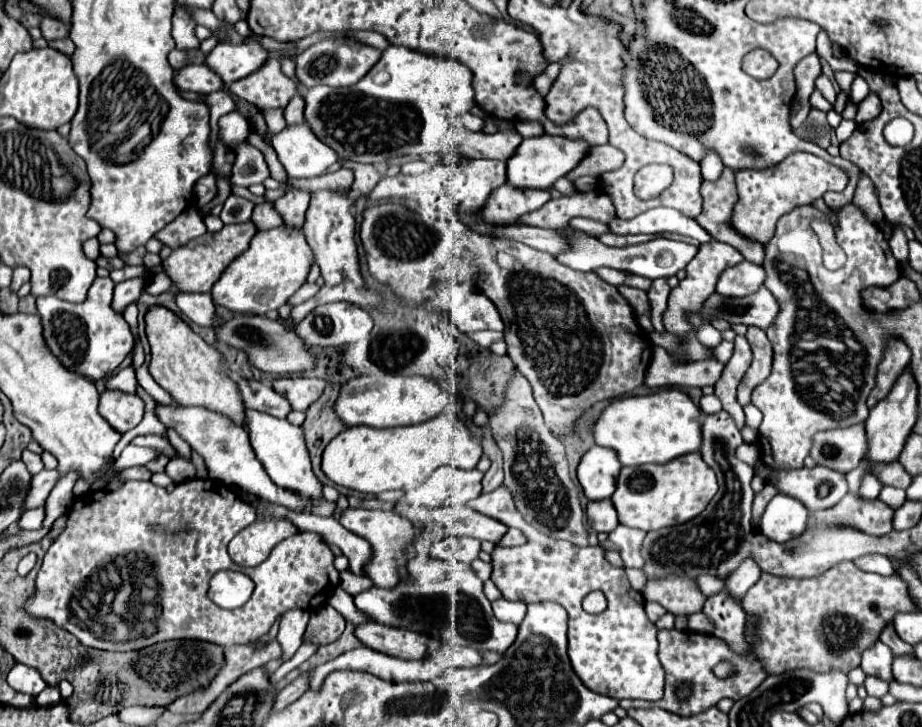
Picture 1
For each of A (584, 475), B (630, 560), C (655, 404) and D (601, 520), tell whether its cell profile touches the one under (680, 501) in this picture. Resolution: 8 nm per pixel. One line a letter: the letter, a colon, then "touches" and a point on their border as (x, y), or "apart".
A: touches (616, 481)
B: touches (633, 527)
C: touches (660, 463)
D: touches (616, 510)

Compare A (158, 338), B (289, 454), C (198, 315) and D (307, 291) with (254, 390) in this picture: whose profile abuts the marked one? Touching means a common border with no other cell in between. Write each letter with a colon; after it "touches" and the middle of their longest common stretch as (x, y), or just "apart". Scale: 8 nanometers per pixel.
A: touches (238, 393)
B: touches (265, 412)
C: apart
D: apart

